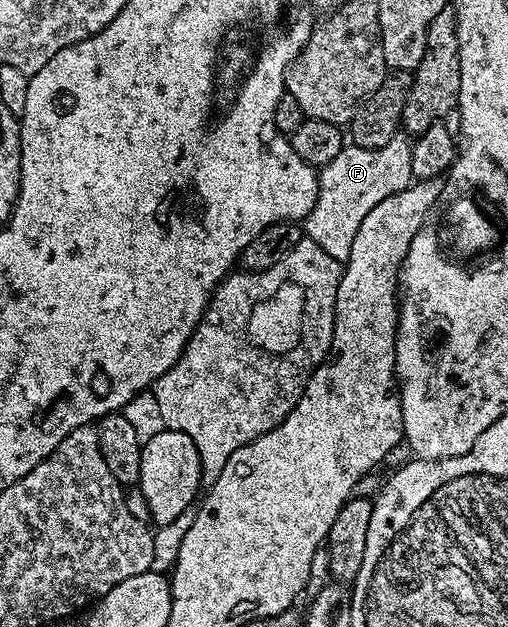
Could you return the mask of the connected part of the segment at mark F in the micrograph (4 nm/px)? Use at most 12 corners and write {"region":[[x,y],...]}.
{"region":[[410,137],[346,145],[320,169],[306,237],[333,259],[412,185]]}

